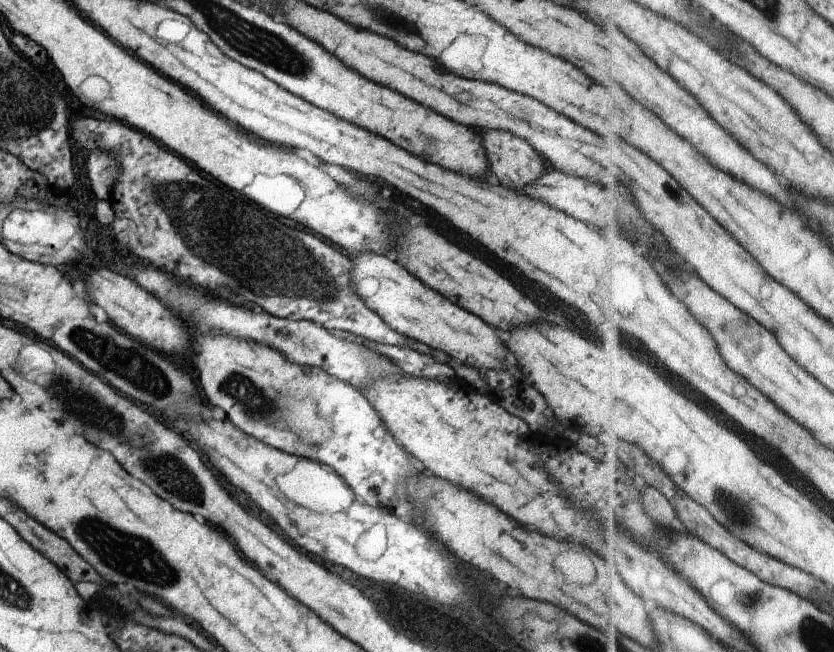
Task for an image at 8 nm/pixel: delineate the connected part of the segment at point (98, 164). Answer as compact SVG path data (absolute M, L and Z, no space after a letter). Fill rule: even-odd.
M94 149L89 152L87 169L96 198L110 201L112 186L120 174L120 166L114 162L114 156L110 156L104 150Z

